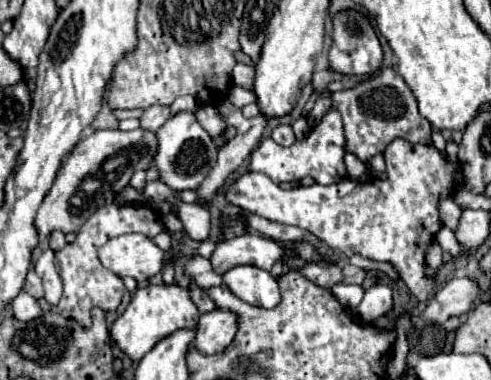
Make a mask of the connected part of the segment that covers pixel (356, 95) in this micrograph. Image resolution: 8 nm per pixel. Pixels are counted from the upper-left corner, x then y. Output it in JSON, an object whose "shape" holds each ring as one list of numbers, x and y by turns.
{"shape":[[381,69,379,75,373,75,353,89,333,93,333,107,341,111,347,149,363,161,369,161,379,151,383,153,395,137,413,143,431,143,431,123,419,115,415,95,395,69]]}

